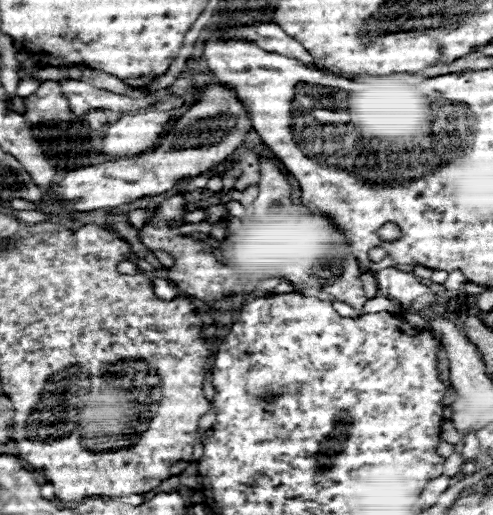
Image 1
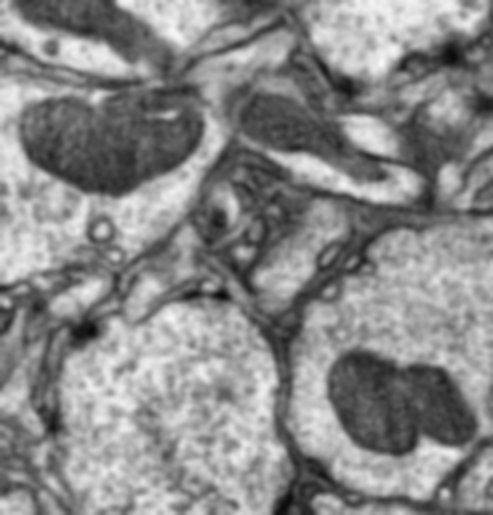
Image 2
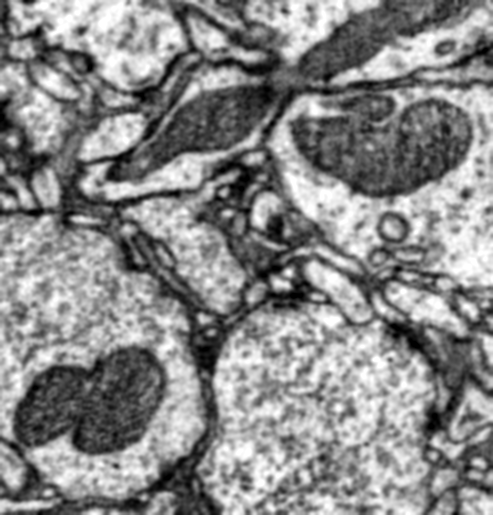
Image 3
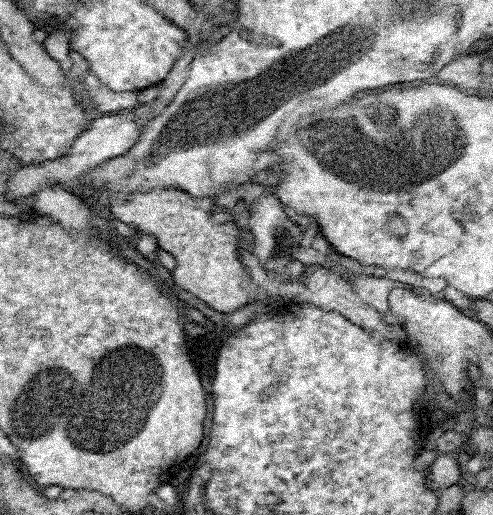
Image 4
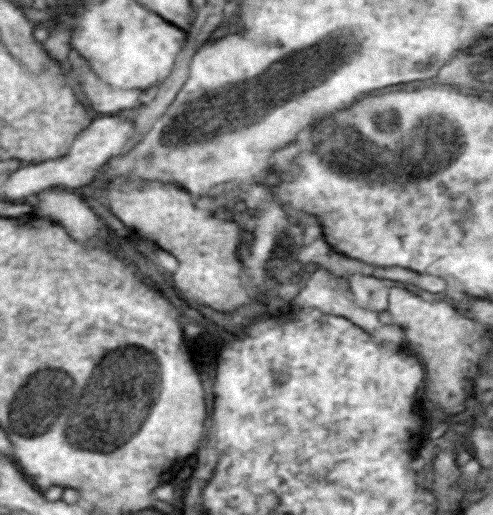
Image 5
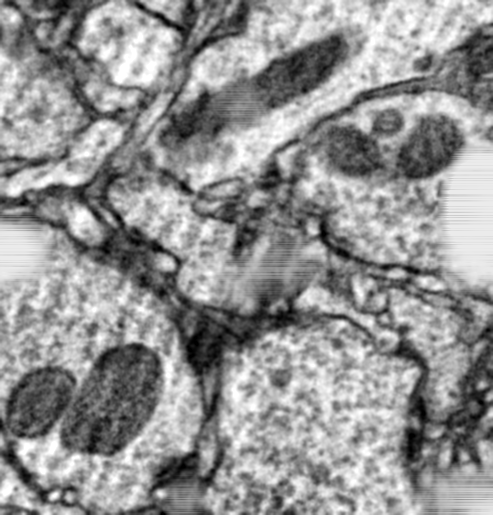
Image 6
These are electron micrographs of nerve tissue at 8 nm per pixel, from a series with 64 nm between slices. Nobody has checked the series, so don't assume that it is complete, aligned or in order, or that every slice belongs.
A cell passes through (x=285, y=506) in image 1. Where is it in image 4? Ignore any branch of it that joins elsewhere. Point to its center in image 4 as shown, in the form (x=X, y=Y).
(x=317, y=426)

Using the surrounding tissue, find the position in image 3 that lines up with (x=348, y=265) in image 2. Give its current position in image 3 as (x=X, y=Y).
(x=144, y=265)

